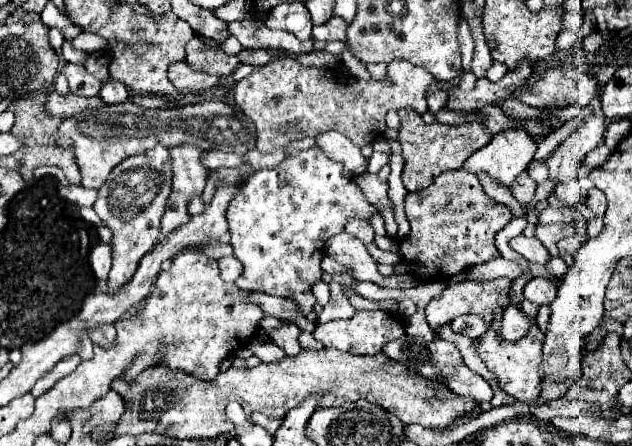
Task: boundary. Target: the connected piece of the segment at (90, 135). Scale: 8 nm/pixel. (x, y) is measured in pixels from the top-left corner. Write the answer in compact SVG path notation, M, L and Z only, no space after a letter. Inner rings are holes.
M130 98L104 106L94 114L102 112L102 120L80 120L76 116L66 118L54 136L70 138L74 142L74 154L78 168L82 172L81 185L85 188L99 189L108 178L110 170L128 156L144 154L146 150L162 144L164 148L192 144L204 152L222 150L244 154L246 150L256 148L256 128L254 122L238 110L234 104L210 100L202 104L190 104L180 108L142 108Z

